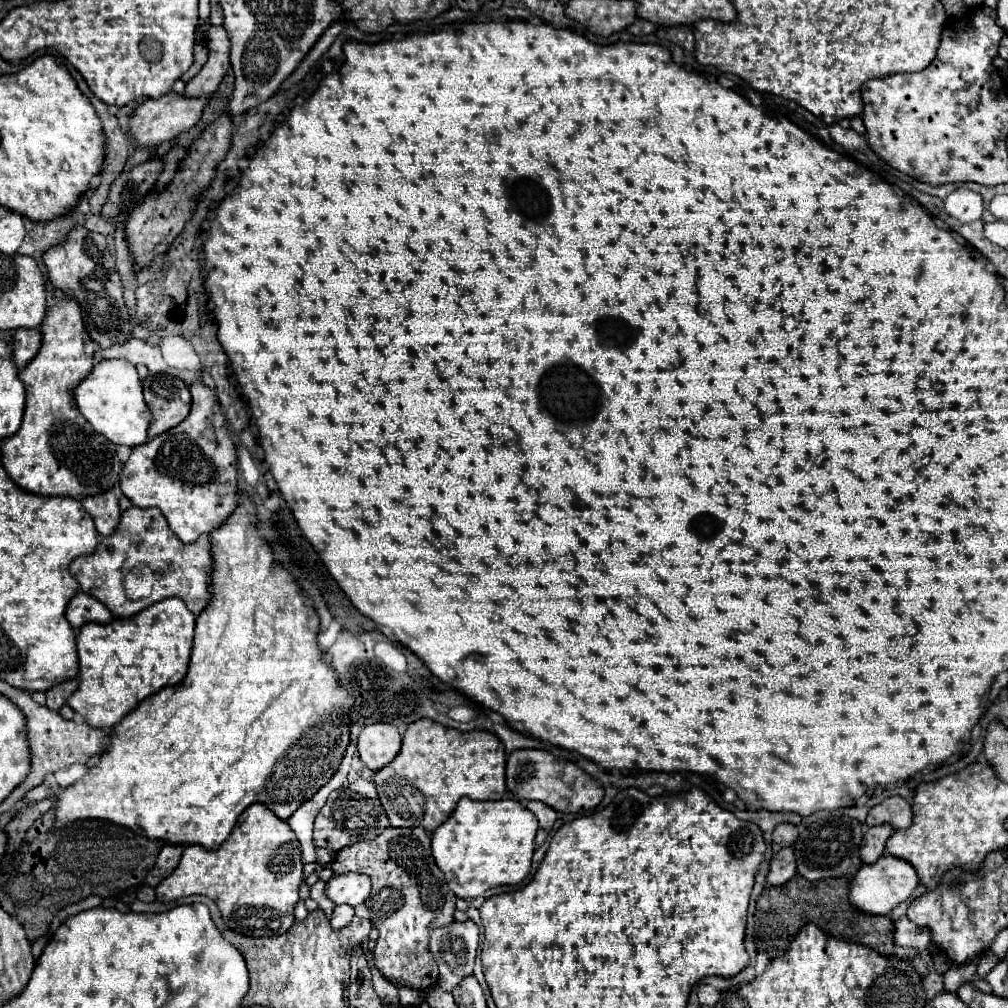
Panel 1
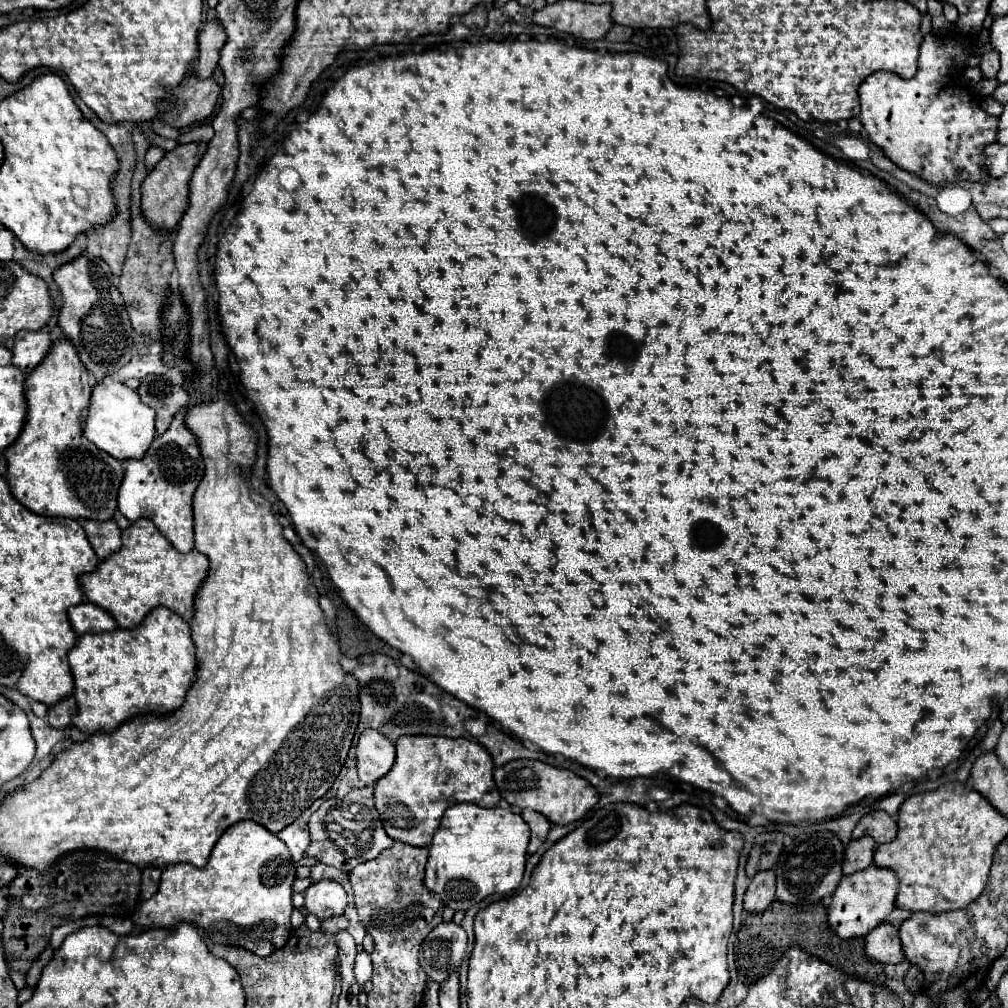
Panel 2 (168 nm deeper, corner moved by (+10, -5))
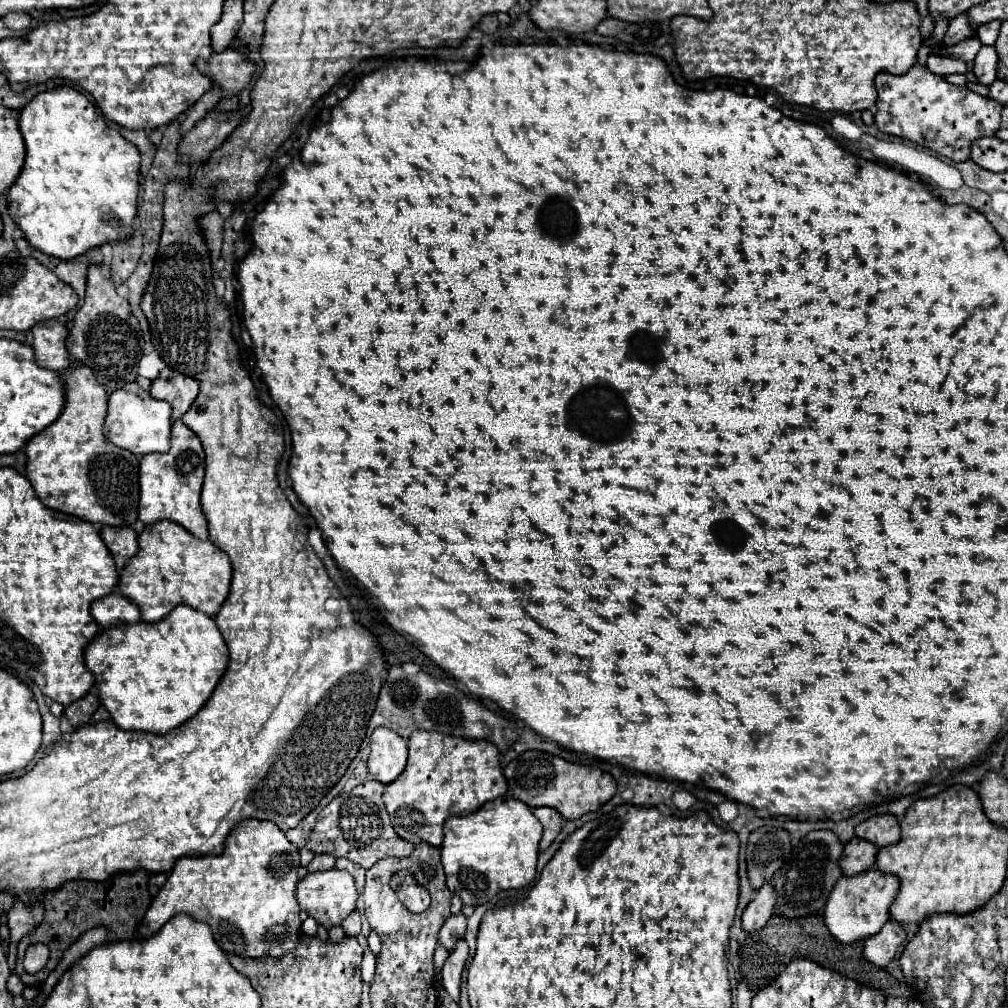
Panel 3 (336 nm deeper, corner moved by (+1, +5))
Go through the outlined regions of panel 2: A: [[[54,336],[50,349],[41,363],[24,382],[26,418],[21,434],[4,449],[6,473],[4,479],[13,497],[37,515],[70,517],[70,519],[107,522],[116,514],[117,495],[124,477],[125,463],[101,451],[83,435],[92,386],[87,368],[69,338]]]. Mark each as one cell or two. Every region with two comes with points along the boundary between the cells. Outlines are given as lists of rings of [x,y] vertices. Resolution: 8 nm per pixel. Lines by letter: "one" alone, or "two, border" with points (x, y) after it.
A: one

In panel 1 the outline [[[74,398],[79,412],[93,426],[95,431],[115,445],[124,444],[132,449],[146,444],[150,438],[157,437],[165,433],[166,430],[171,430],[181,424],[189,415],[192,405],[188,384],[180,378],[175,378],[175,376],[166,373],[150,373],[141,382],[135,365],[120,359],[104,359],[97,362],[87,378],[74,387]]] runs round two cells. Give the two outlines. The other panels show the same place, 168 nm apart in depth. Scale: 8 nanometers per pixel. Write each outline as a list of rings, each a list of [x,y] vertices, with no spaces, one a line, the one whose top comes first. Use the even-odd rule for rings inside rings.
[[[104,359],[96,363],[87,378],[74,387],[79,412],[94,430],[115,445],[135,448],[149,441],[151,411],[144,400],[142,382],[135,365],[126,360]]]
[[[150,373],[142,382],[144,400],[151,411],[149,439],[175,428],[189,415],[192,397],[188,384],[169,374]]]

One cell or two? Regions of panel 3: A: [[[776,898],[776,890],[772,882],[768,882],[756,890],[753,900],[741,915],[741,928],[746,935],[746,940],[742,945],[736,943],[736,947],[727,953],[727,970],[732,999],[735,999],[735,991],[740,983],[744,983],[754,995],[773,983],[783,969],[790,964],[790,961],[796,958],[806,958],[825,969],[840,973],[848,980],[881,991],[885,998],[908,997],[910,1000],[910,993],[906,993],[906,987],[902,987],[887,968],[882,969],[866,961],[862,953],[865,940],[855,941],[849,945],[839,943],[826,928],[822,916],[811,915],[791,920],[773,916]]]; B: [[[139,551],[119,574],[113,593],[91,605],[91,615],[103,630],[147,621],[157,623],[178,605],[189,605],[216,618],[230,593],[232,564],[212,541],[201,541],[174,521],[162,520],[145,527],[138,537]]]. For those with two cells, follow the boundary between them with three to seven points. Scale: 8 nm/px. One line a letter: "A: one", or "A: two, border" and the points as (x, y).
A: two, border (772, 915), (762, 928), (745, 933)
B: two, border (116, 590), (129, 598), (139, 608), (142, 620)

